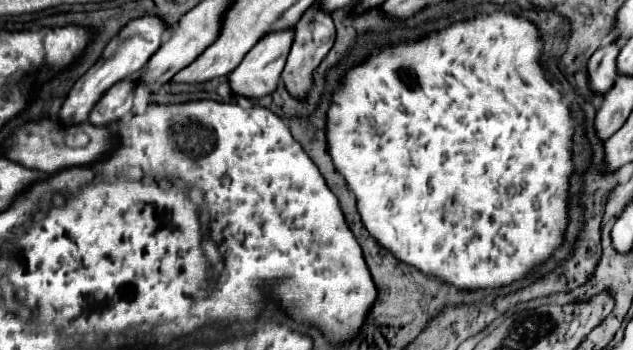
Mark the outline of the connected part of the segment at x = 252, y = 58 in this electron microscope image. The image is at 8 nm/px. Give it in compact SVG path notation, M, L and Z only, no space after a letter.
M289 26L285 30L277 30L277 32L269 32L265 34L243 58L243 62L229 74L229 84L231 90L239 96L249 96L249 98L261 98L271 94L281 78L281 72L285 68L287 56L289 56L289 48L293 44L295 38L295 30Z

